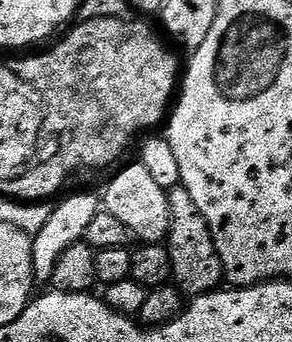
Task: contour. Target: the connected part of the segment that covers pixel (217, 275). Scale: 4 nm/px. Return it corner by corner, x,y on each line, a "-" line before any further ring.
182,186
168,192
170,206
170,230
166,247
172,259
172,280
185,297
195,298
205,292
215,292
224,280
224,267
218,258
218,250
214,246
214,238
210,234
210,226
206,218
194,206
190,194

